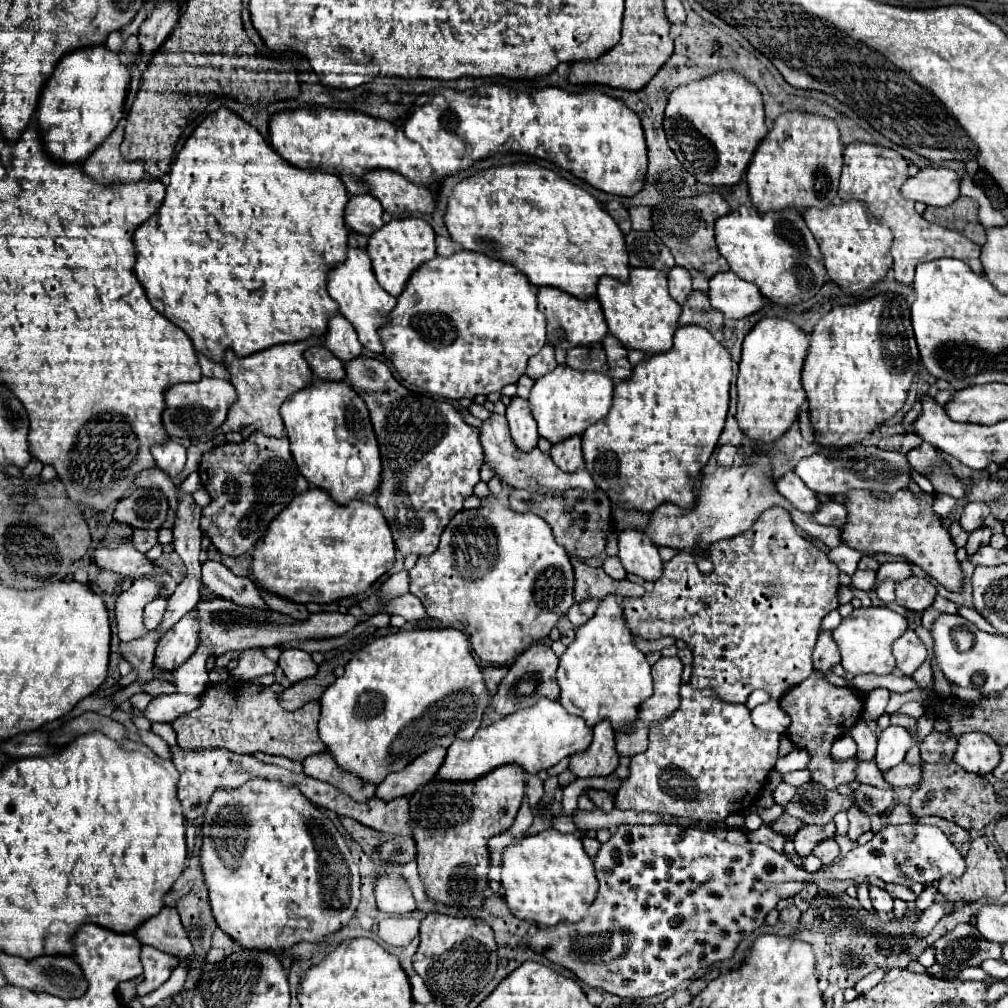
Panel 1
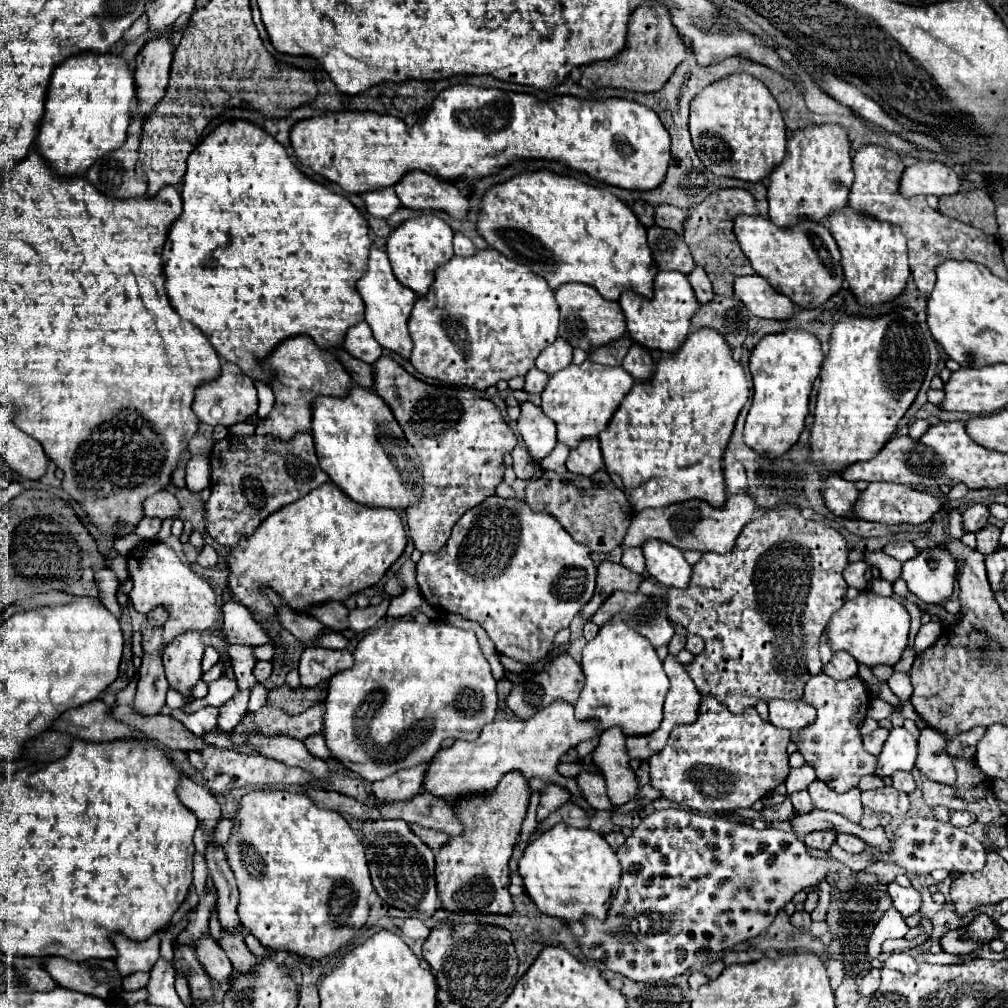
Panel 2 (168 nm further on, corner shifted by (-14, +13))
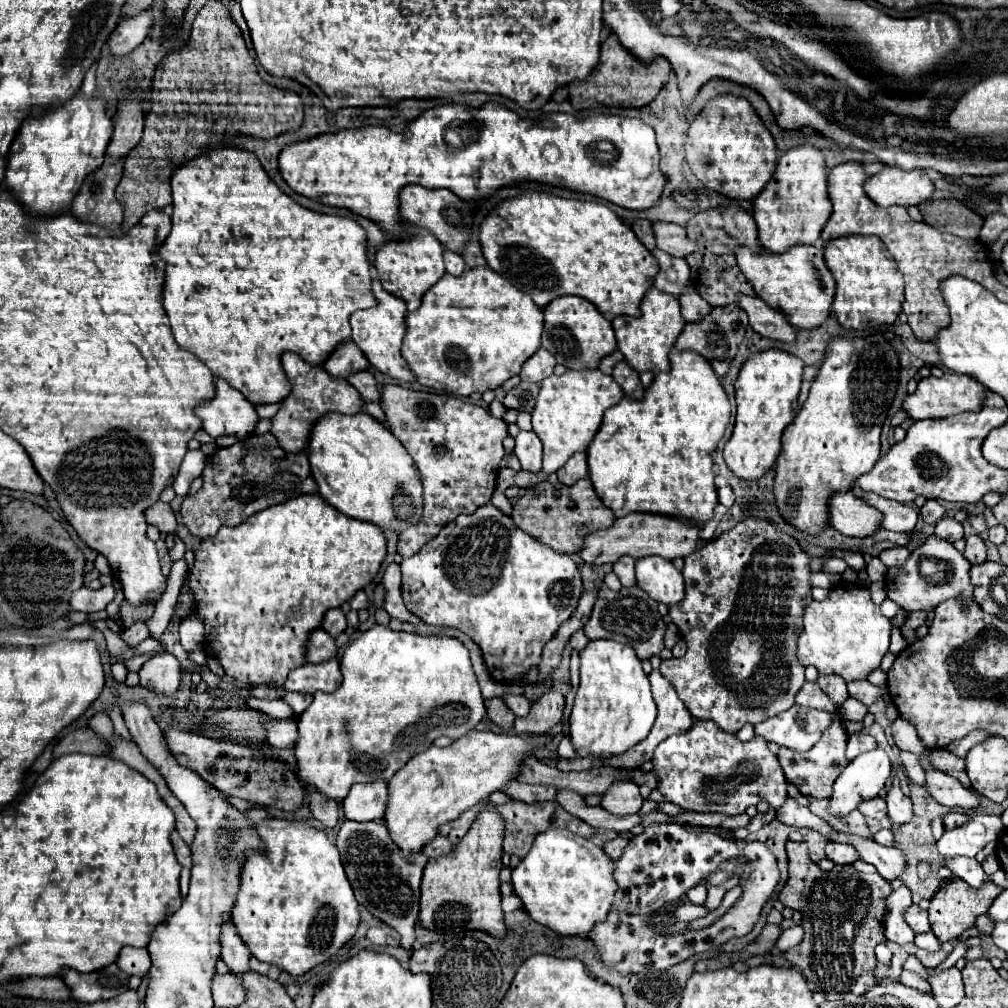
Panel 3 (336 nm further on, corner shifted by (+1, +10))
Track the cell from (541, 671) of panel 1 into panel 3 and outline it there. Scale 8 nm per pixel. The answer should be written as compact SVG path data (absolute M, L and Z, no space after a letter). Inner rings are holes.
M552 687L548 693L544 693L532 703L530 713L526 717L514 719L514 731L544 735L562 719L562 709L564 709L564 693L558 687Z

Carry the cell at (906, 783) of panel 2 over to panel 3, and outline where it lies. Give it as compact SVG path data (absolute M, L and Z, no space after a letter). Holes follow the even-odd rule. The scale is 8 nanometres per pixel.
M894 779L890 791L886 793L886 803L888 803L888 817L890 821L902 825L902 823L908 823L912 819L912 803L910 799L902 793L898 781Z

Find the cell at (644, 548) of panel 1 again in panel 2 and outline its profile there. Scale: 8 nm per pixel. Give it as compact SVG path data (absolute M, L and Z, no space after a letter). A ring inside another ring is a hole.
M649 540L643 544L647 560L647 572L665 588L687 588L691 578L691 566L683 558L683 552L661 540Z

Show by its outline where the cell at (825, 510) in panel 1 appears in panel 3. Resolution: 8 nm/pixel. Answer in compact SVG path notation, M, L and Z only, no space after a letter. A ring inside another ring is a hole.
M866 493L862 499L882 513L882 521L880 521L882 529L902 531L902 533L914 531L916 521L918 521L918 511L914 507L904 505L904 503L896 503L892 499L880 497L876 493Z

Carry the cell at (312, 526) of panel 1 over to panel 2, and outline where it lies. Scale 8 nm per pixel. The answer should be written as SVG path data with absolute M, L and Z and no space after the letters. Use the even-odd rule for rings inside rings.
M327 482L295 504L273 512L247 540L239 540L239 544L229 548L229 586L235 602L243 604L253 614L253 620L269 632L269 644L281 652L277 660L285 666L289 664L285 656L287 644L275 642L273 634L281 630L273 630L273 624L279 618L277 608L269 606L265 590L271 588L281 598L281 604L291 606L295 612L309 614L315 604L325 604L327 600L343 602L351 594L375 586L403 554L405 544L407 536L395 510L357 504L333 482Z

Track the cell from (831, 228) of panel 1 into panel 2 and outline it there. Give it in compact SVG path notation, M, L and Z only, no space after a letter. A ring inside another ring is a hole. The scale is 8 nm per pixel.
M849 206L833 212L825 224L841 250L841 266L845 280L849 282L849 290L861 306L881 306L903 294L911 272L907 262L907 238L899 228L857 214Z

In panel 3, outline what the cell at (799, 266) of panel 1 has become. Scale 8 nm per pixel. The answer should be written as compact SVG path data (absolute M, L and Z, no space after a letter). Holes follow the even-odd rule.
M740 245L736 247L736 261L740 271L752 283L756 295L764 299L772 309L784 313L790 325L800 329L814 329L822 325L830 315L836 283L824 263L820 247L794 245L788 251L774 255L766 249L760 249L760 253L752 253L748 247Z

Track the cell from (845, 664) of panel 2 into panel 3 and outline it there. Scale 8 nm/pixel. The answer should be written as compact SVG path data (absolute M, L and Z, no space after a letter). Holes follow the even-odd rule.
M820 673L818 675L818 685L826 695L830 695L830 699L836 705L842 705L848 699L846 681L840 679L840 675L824 675L824 673Z

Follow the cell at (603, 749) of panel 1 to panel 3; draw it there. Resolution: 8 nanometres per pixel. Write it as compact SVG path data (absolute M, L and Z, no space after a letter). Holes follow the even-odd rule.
M614 781L608 791L602 795L602 803L600 807L606 809L612 815L624 817L624 815L634 815L638 813L640 805L644 803L638 785L634 785L632 781Z

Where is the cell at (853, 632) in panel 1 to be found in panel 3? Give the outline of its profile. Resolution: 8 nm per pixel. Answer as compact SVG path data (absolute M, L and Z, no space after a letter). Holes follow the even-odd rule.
M834 587L826 601L812 601L804 611L804 633L798 637L798 659L804 667L814 665L820 673L836 673L846 681L866 679L870 671L880 667L882 657L890 645L890 619L882 615L880 607L870 599L866 587Z

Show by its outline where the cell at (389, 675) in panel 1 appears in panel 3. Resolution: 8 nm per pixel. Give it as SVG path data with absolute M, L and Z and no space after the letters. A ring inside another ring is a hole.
M374 625L346 647L340 671L344 673L342 685L334 693L314 693L310 707L298 717L300 739L296 743L298 777L334 801L344 799L354 783L394 777L416 753L426 751L436 737L464 737L486 713L468 649L456 637L418 635Z

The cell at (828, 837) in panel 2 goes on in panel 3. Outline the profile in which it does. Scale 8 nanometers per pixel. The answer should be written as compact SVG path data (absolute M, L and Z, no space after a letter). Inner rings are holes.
M788 841L786 843L788 861L790 861L790 879L780 891L780 901L784 907L802 911L802 927L806 931L800 945L786 953L790 965L798 967L812 991L852 991L854 981L862 973L872 973L876 967L874 947L884 939L884 899L892 891L890 883L878 873L860 873L850 867L848 879L826 879L826 873L810 859L806 841ZM826 881L830 881L830 893L824 891ZM854 895L856 905L840 905L842 899Z

